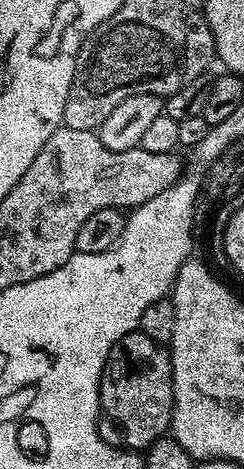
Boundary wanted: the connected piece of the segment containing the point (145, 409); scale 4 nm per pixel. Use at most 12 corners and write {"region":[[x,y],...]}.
{"region":[[142,332],[110,351],[100,408],[123,444],[172,424],[172,358]]}

